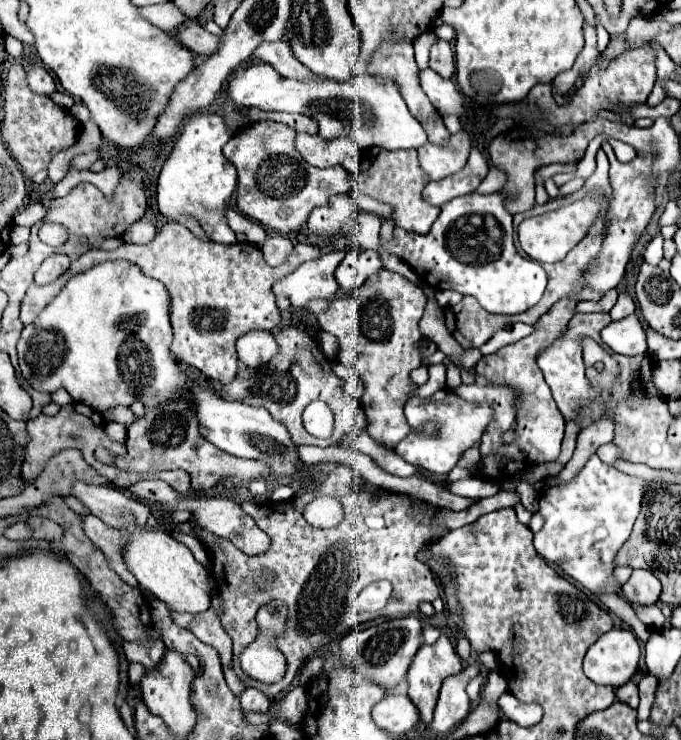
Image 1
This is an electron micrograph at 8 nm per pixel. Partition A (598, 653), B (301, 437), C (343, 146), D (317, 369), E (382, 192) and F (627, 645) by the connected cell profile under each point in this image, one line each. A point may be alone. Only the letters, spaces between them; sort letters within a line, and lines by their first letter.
A F
B D
C
E

